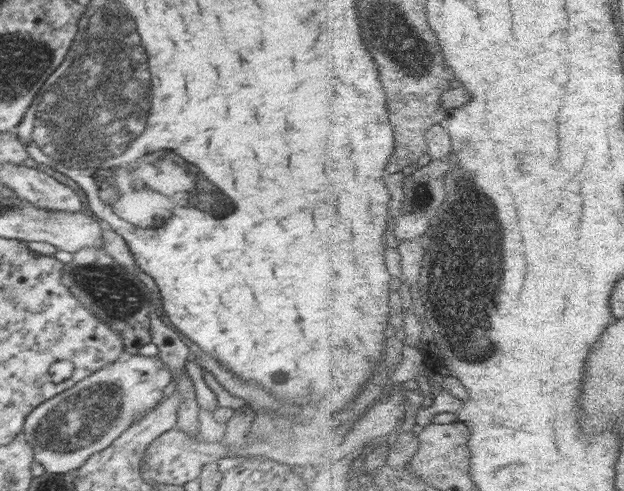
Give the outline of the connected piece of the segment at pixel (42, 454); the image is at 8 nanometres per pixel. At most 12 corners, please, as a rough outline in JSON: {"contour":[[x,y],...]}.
{"contour":[[157,357],[115,360],[26,417],[35,460],[79,469],[173,381]]}

